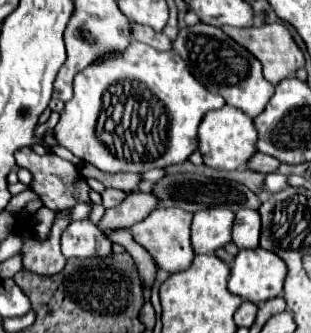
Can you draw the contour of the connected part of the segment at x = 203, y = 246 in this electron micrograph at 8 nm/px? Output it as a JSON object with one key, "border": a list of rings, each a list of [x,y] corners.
{"border":[[[206,209],[194,213],[192,247],[196,253],[214,253],[218,247],[230,243],[234,213],[230,209]]]}

